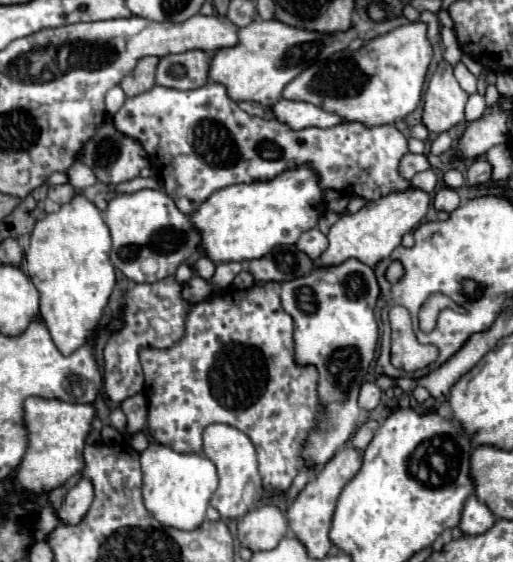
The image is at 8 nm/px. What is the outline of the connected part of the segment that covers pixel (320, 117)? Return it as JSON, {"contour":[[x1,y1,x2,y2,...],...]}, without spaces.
{"contour":[[280,99,274,107,272,113,278,121,288,123,292,129,306,129,306,127,334,127,342,123,342,117,336,113,330,113,322,107,316,107,306,101,288,101]]}

